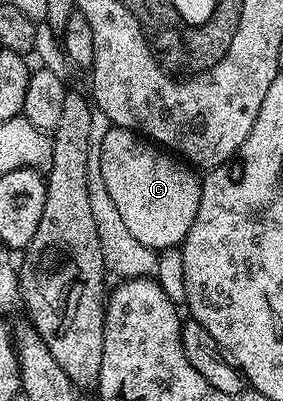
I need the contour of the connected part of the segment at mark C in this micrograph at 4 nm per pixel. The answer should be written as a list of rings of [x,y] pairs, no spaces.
[[[114,125],[108,129],[99,138],[99,173],[111,200],[115,200],[123,224],[147,248],[160,252],[180,247],[187,232],[191,232],[191,224],[195,224],[195,212],[199,212],[202,179],[196,178],[194,171],[172,153],[146,140],[136,130]]]

